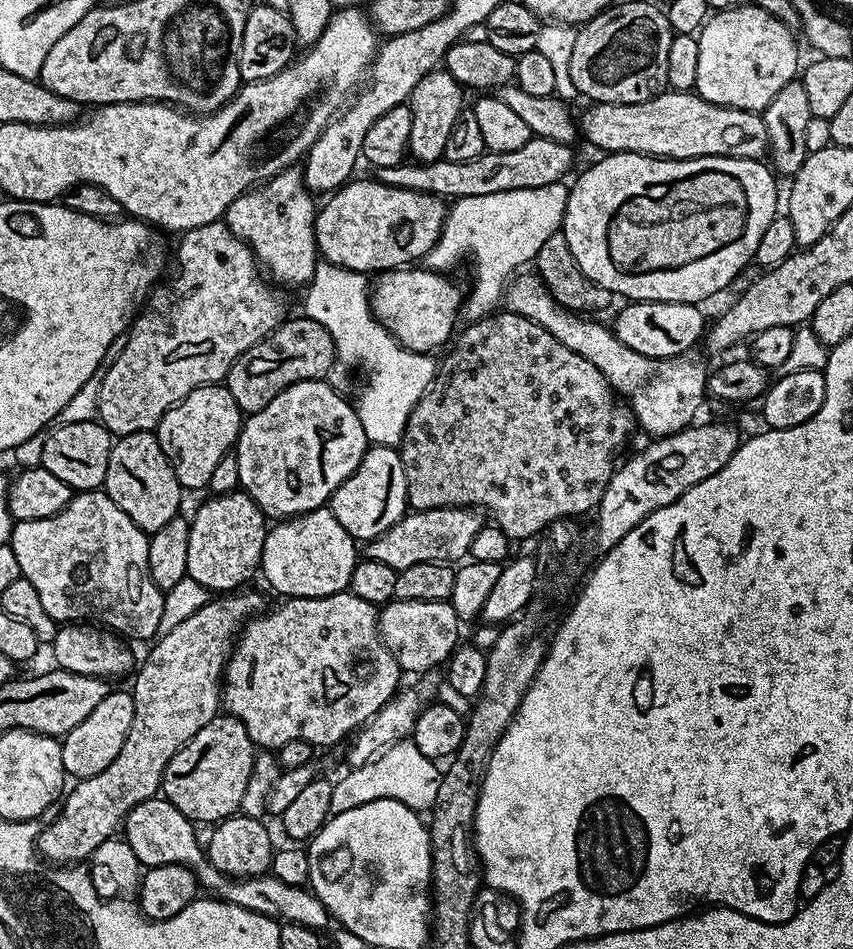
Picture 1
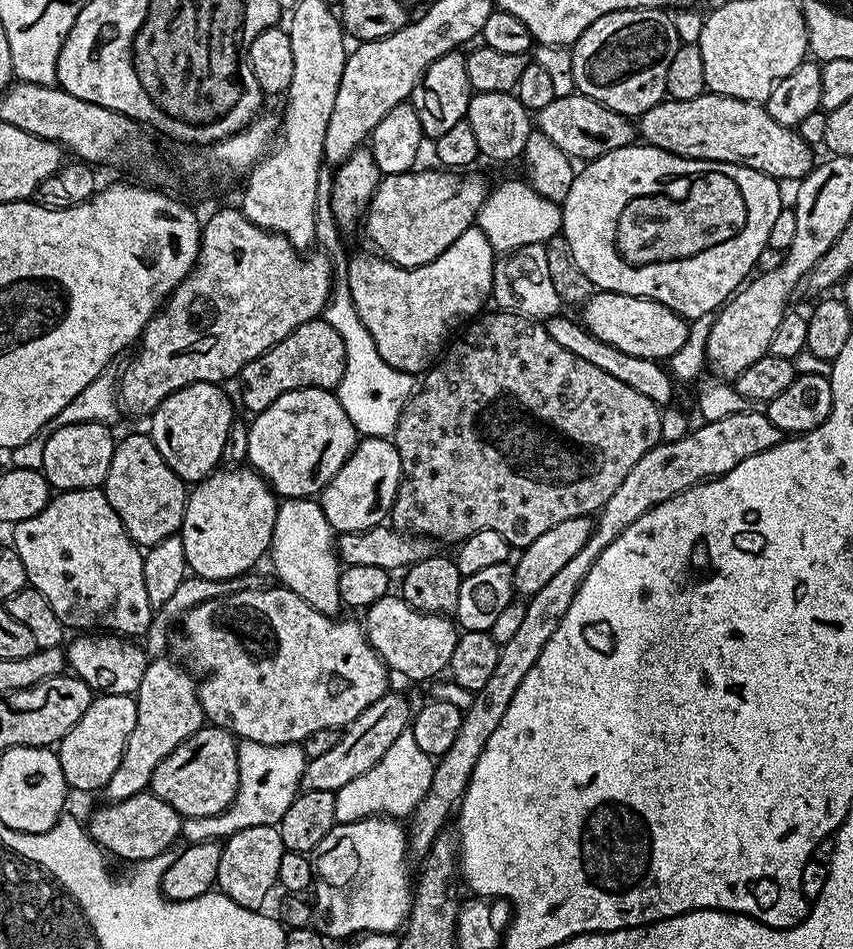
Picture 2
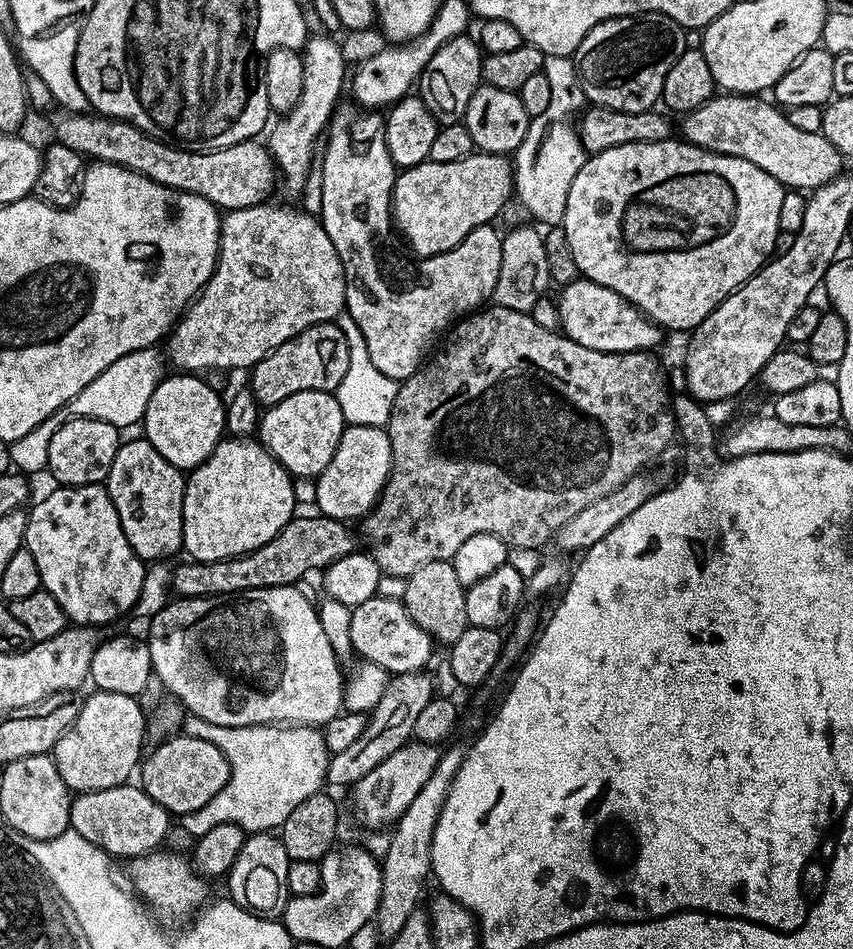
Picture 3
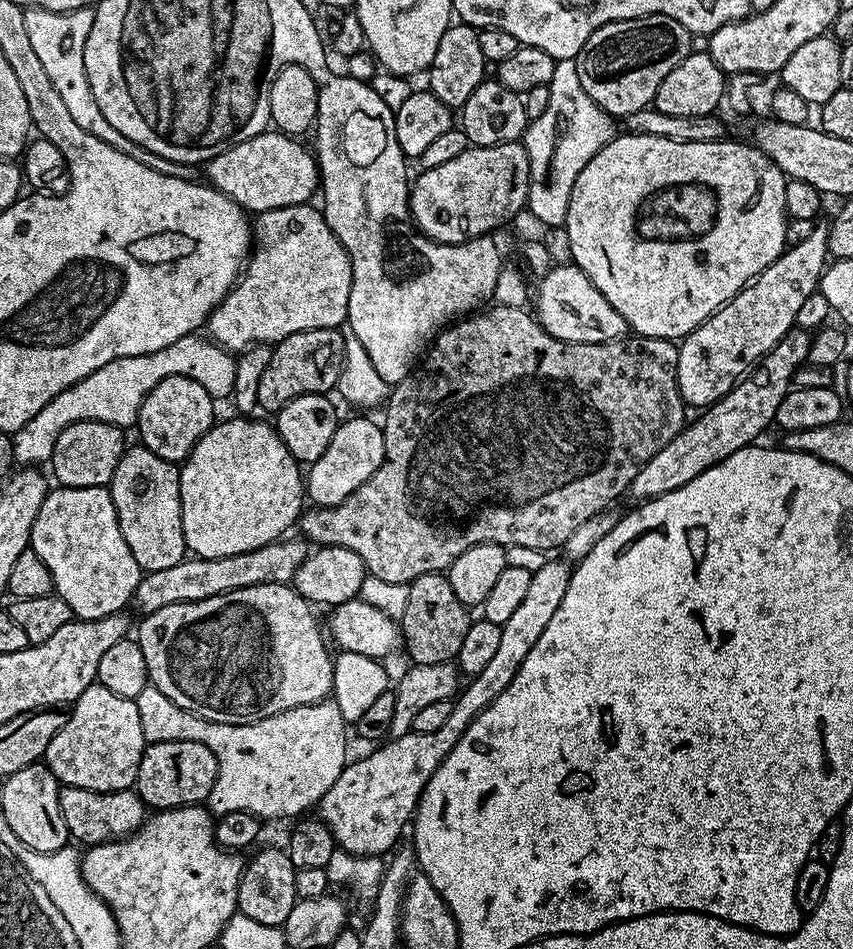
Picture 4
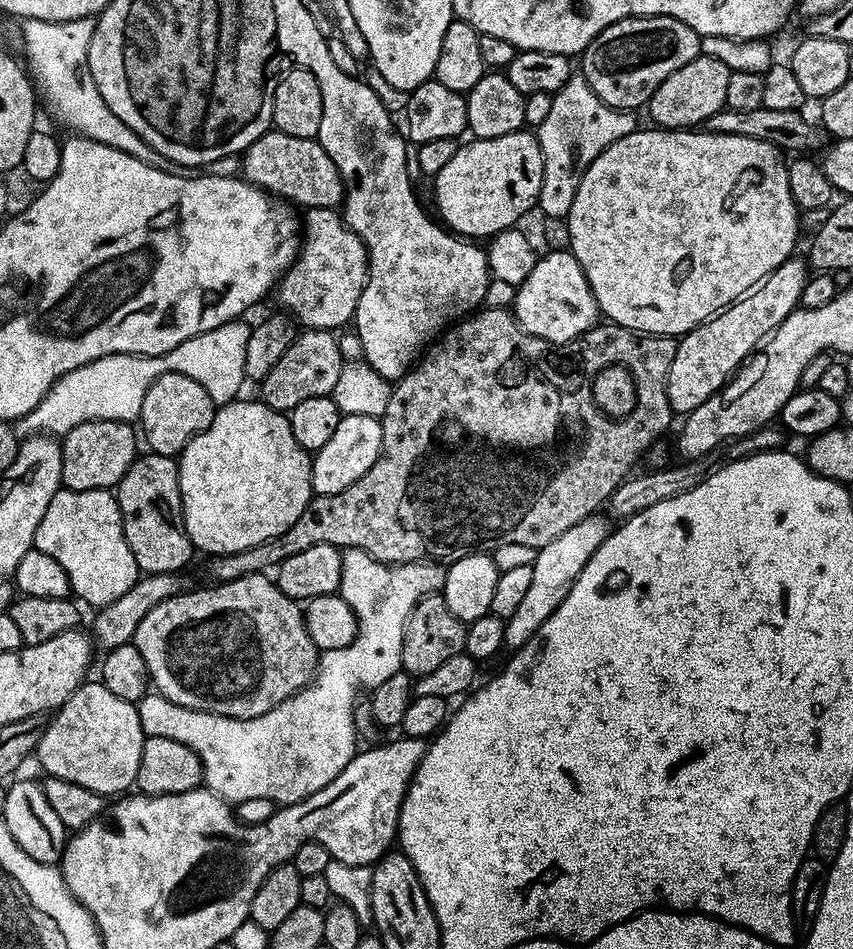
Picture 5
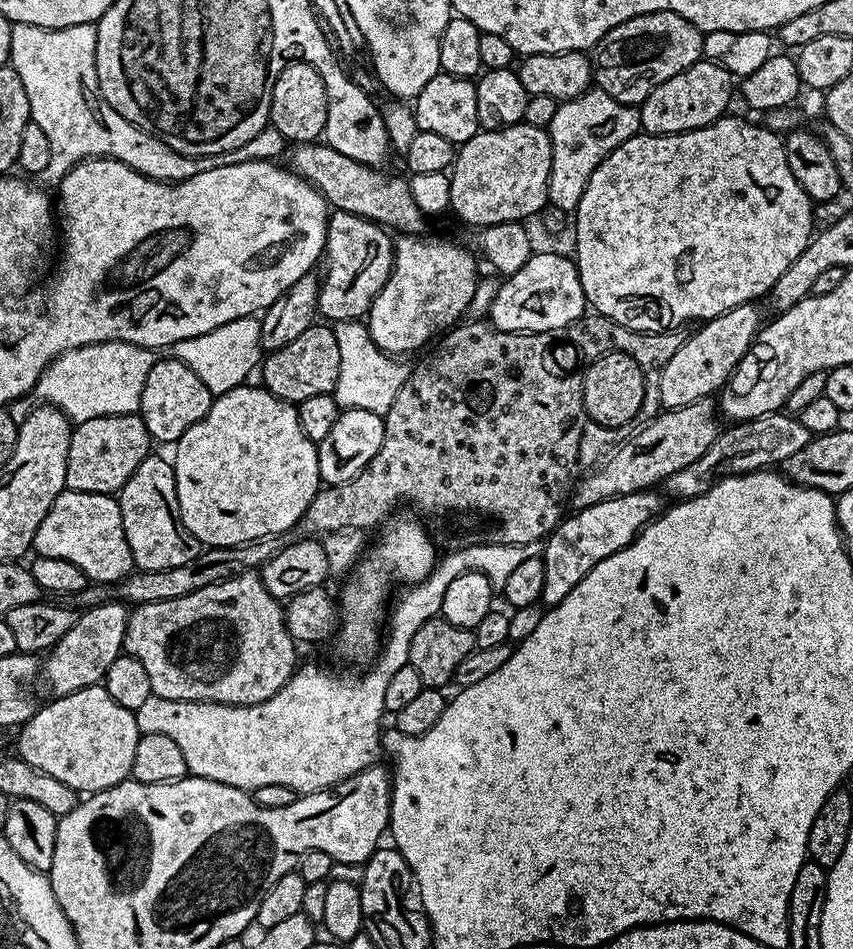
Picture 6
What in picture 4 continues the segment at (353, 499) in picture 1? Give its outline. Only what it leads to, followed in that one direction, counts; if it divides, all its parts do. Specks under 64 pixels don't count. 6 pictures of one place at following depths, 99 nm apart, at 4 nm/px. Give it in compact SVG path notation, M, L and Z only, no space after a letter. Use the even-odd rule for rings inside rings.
M356 414L349 420L341 419L334 430L334 438L330 438L330 446L322 450L322 458L312 463L306 472L306 496L313 505L329 508L354 494L384 457L384 429L379 423L367 420L367 415Z

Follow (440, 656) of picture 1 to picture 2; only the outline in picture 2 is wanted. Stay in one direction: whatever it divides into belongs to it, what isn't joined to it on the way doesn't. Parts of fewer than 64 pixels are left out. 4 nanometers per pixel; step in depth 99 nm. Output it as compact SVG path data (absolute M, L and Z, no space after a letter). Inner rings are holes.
M389 594L378 598L378 602L371 604L363 616L364 635L384 661L385 668L395 675L397 672L408 680L432 680L447 669L458 635L457 625L447 615L419 612L399 595Z

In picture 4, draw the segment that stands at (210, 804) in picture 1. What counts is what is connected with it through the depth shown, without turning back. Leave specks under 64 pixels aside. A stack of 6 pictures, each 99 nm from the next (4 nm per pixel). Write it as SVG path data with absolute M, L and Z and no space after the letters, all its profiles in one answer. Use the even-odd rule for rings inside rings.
M154 742L145 747L138 762L134 791L152 810L191 808L203 805L207 801L217 774L218 762L212 751L202 746L202 742Z

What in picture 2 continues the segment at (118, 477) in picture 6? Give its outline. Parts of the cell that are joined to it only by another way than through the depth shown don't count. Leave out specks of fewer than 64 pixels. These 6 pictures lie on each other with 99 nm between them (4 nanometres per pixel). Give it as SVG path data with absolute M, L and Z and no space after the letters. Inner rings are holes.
M71 424L48 433L46 450L42 450L42 471L48 483L56 490L73 488L100 488L110 470L116 449L113 429L107 424Z

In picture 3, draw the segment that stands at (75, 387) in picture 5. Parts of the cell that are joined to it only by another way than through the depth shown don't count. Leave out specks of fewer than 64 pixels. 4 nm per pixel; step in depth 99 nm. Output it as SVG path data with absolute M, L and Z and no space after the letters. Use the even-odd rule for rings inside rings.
M155 347L134 350L118 362L106 366L86 390L82 390L66 406L62 406L46 422L34 426L30 434L22 434L22 438L11 441L8 444L8 453L12 459L11 467L21 474L33 474L32 472L44 472L48 466L48 455L50 454L50 438L58 434L58 430L68 420L76 416L82 418L94 418L102 422L110 422L115 428L127 430L131 424L139 425L146 414L146 402L150 394L160 385L166 375L166 360L163 355L156 353ZM165 368L165 369L164 369Z

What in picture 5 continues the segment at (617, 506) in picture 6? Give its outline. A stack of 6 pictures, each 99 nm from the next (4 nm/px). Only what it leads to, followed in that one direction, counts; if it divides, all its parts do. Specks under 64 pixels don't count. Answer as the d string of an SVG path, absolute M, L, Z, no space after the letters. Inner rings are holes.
M604 514L582 518L582 522L578 522L578 526L570 526L570 530L558 534L558 538L554 538L554 542L538 549L536 560L531 564L534 575L530 581L528 593L521 605L518 606L518 610L514 610L514 614L504 625L505 649L515 650L521 648L526 642L530 642L530 638L536 636L542 622L546 622L546 618L550 618L550 614L554 614L554 610L558 610L558 606L562 606L566 594L570 594L572 583L578 578L578 574L582 574L586 562L590 562L590 558L596 553L598 546L602 546L602 542L606 542L610 531L610 523L608 524L607 519L609 520L609 517Z

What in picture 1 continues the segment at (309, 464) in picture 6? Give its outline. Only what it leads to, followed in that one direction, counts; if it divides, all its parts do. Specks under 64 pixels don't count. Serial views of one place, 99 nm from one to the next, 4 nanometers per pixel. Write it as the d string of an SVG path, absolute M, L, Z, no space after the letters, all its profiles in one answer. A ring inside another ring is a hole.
M243 490L213 495L208 499L212 500L206 501L190 516L187 579L204 588L213 588L213 593L228 594L247 585L244 583L252 575L257 575L262 546L268 533L266 517Z

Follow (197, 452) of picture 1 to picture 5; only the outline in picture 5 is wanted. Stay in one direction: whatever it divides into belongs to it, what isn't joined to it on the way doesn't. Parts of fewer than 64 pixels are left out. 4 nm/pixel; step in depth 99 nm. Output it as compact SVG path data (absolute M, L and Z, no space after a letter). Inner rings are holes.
M173 372L162 374L162 378L154 381L150 390L146 390L146 398L142 398L138 424L142 429L143 443L145 440L155 455L179 457L184 447L202 430L206 430L206 426L210 426L216 409L217 405L212 403L210 394L206 394L206 390L202 390L194 378Z

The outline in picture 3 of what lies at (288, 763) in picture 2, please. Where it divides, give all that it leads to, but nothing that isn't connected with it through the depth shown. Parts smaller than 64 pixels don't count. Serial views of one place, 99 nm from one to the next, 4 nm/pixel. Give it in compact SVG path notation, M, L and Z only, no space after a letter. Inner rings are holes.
M188 714L182 721L183 735L202 738L206 742L214 742L222 754L226 754L226 762L230 766L230 778L202 810L188 812L182 817L182 824L192 838L199 838L202 834L214 830L214 826L223 824L237 824L242 826L245 833L272 832L279 829L281 824L290 818L301 802L306 802L315 792L325 787L328 778L328 762L330 753L324 733L316 726L281 726L279 724L255 724L254 726L214 726L214 722L206 722L202 718Z

